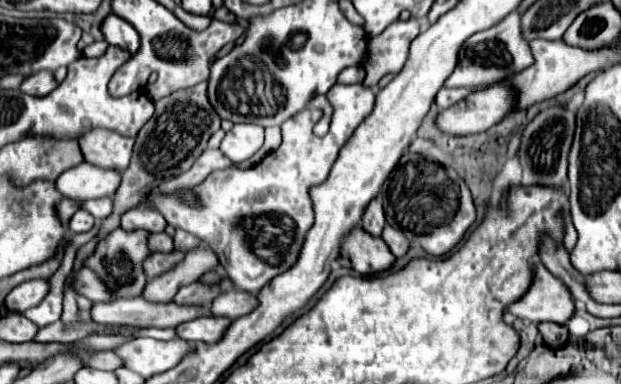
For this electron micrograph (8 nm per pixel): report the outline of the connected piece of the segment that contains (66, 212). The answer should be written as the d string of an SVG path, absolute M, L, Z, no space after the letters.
M62 198L62 200L58 202L56 214L58 214L58 218L60 218L60 222L62 222L64 228L68 226L68 220L72 218L72 214L78 210L78 204L80 204L80 202L76 202L76 200L66 200L66 198Z

